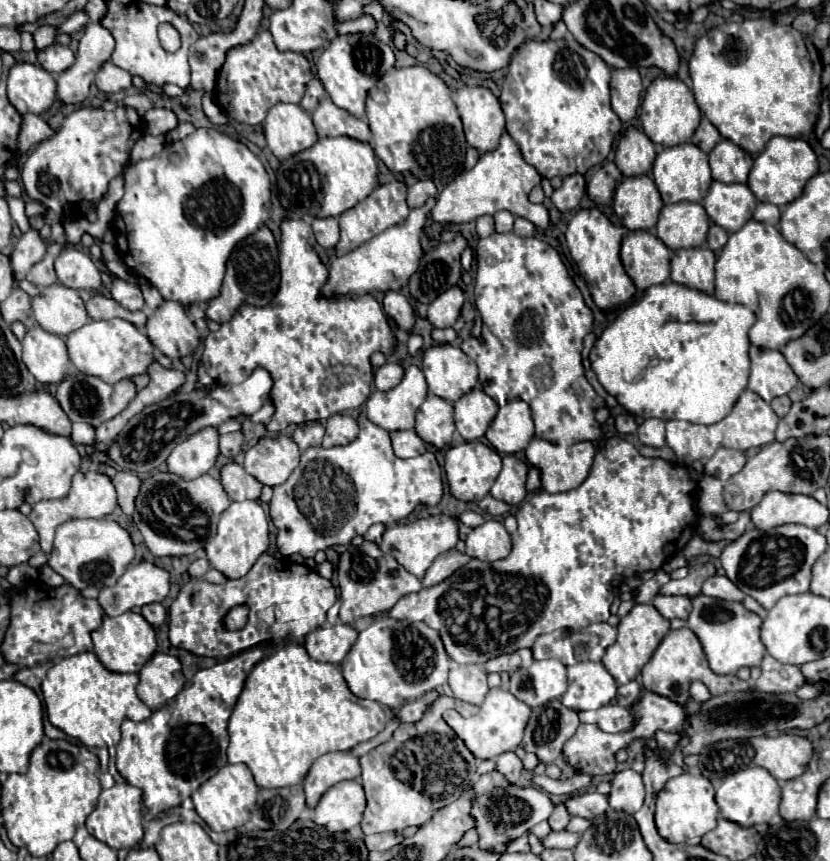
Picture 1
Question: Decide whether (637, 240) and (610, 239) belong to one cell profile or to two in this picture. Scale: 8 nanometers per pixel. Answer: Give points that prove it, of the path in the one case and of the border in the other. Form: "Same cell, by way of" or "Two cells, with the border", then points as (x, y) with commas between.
Two cells, with the border (627, 232), (622, 240), (620, 258), (627, 275), (632, 279), (638, 293)

